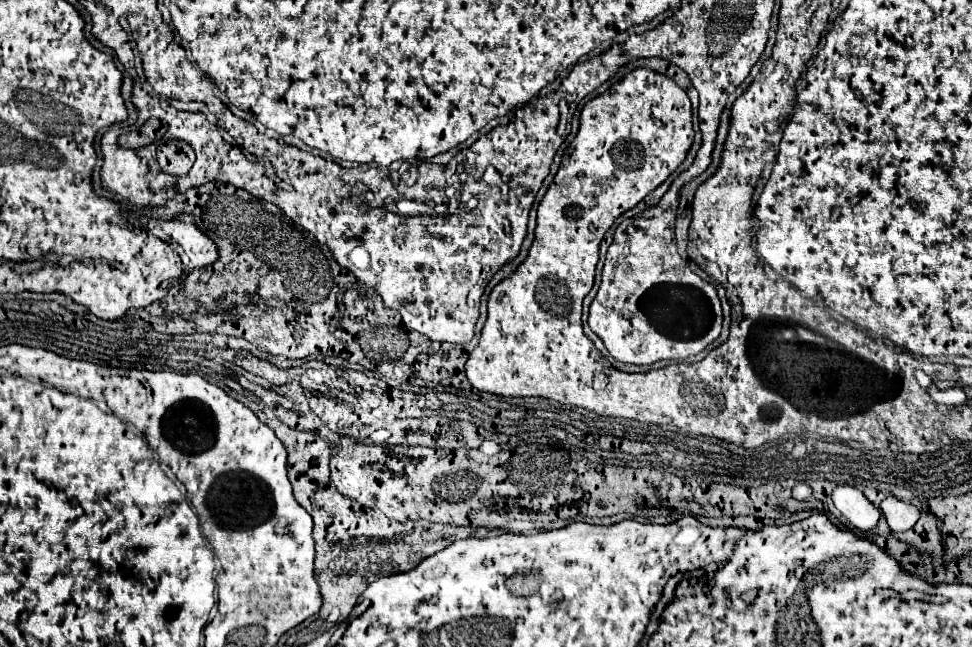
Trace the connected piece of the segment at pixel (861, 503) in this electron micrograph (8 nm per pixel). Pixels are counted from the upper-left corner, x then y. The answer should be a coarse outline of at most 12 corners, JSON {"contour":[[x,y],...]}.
{"contour":[[833,490],[835,508],[861,532],[877,526],[877,508],[861,490]]}

